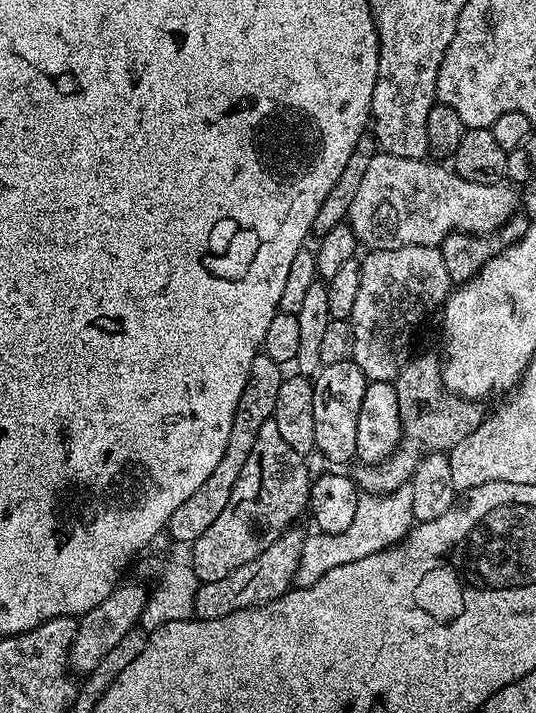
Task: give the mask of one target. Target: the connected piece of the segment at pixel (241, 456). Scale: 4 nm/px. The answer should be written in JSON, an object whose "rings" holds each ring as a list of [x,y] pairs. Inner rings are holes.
{"rings":[[[261,354],[254,358],[254,362],[250,362],[250,374],[246,378],[246,386],[242,386],[242,398],[238,398],[238,406],[234,410],[234,422],[230,425],[230,442],[226,442],[226,451],[218,461],[218,466],[214,466],[210,478],[206,478],[206,482],[202,482],[202,486],[198,486],[198,490],[194,490],[194,494],[190,494],[190,498],[186,498],[186,502],[182,502],[182,506],[178,506],[178,510],[174,510],[168,519],[167,535],[172,535],[178,543],[185,546],[195,544],[217,520],[218,514],[226,510],[226,502],[230,502],[230,494],[234,494],[234,482],[238,482],[238,474],[242,474],[242,466],[246,466],[246,458],[250,458],[250,450],[254,450],[254,441],[258,439],[258,430],[262,430],[262,422],[272,419],[274,406],[278,402],[278,386],[282,386],[284,377],[281,365],[276,364],[274,358]]]}

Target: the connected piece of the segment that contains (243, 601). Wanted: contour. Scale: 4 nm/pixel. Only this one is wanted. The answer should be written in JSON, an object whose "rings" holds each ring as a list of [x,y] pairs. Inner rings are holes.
{"rings":[[[293,526],[283,536],[279,536],[262,554],[258,554],[254,562],[246,562],[246,566],[238,566],[238,570],[226,574],[226,578],[218,578],[218,582],[201,584],[194,598],[195,619],[226,618],[226,614],[234,614],[238,610],[269,604],[271,600],[277,600],[279,596],[290,591],[296,579],[298,562],[302,558],[305,535],[305,529]]]}

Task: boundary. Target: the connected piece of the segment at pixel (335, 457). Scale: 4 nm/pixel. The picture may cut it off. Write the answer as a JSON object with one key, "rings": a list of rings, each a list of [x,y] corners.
{"rings":[[[347,360],[346,362],[334,362],[333,364],[325,364],[321,367],[320,371],[316,373],[314,377],[314,442],[316,443],[315,451],[321,452],[326,459],[329,460],[329,465],[332,466],[344,466],[349,459],[350,461],[356,455],[356,447],[358,446],[358,410],[362,410],[362,398],[366,395],[366,386],[370,383],[368,379],[362,374],[362,370],[354,361]]]}

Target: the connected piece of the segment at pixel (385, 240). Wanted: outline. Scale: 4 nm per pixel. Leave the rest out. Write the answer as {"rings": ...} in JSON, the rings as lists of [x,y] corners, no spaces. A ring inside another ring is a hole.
{"rings":[[[383,150],[377,151],[376,156],[370,158],[370,166],[366,166],[366,174],[362,177],[362,183],[358,186],[358,194],[354,194],[354,202],[348,211],[347,223],[350,225],[352,231],[355,232],[357,241],[359,241],[363,247],[365,244],[365,249],[368,250],[375,250],[378,248],[401,248],[402,246],[430,246],[434,248],[440,245],[452,232],[465,232],[469,236],[487,236],[489,234],[499,233],[501,231],[500,227],[502,227],[504,223],[505,227],[505,225],[517,215],[516,207],[520,204],[520,196],[516,193],[519,191],[517,191],[511,183],[479,184],[478,182],[470,182],[466,178],[459,176],[451,167],[443,168],[443,166],[445,166],[443,163],[433,162],[428,158],[422,160],[398,158],[394,154]]]}

